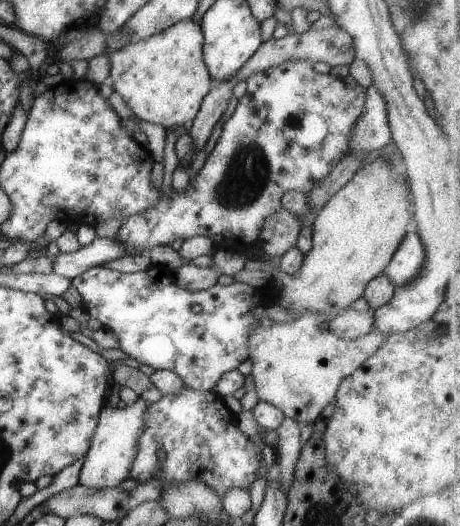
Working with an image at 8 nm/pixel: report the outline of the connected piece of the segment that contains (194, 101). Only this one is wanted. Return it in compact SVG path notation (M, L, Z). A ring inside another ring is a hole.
M188 18L187 20L177 21L150 37L137 42L126 43L116 51L108 53L106 51L106 34L94 25L86 28L82 37L63 46L58 57L60 61L66 62L72 61L72 59L87 60L100 54L106 55L110 62L109 77L112 80L113 91L117 91L121 95L123 101L140 121L154 123L154 125L168 129L172 126L190 125L199 110L201 99L212 86L212 79L203 62L202 38L200 26Z

